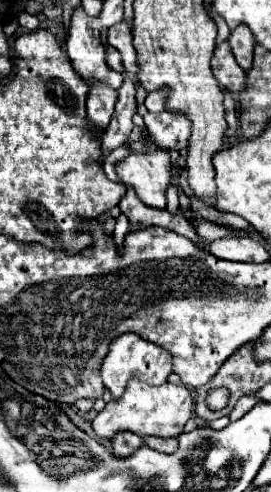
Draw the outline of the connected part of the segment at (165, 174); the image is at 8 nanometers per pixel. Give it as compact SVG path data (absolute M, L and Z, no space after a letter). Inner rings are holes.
M138 126L130 132L130 136L128 136L124 146L130 150L130 154L114 164L114 170L120 176L120 182L130 184L136 190L138 198L146 206L160 208L160 210L166 208L166 188L172 184L170 182L170 154L168 154L168 148L160 148L158 144L154 144L154 140L148 136L148 132L142 132L142 128L138 128ZM134 142L140 142L146 148L146 152L136 152L132 148Z

